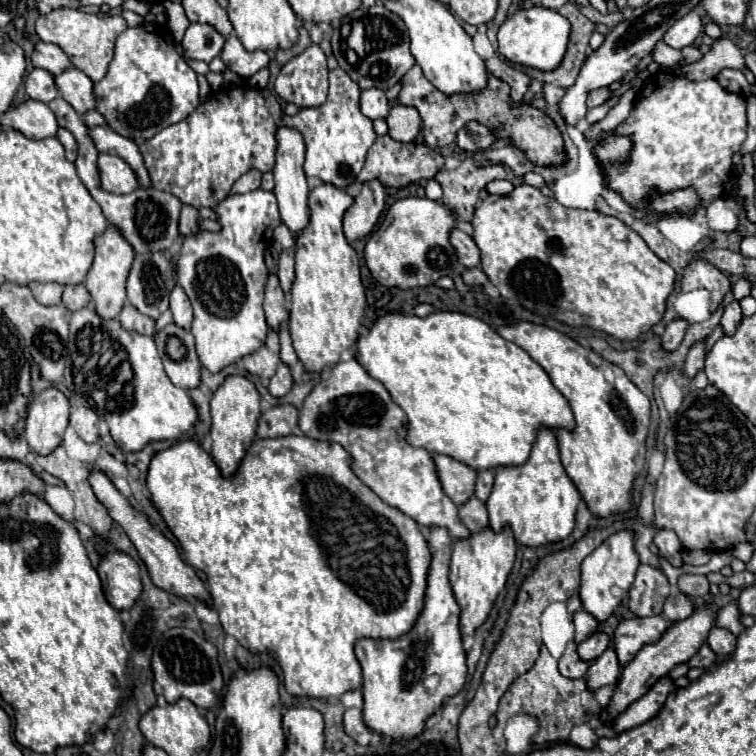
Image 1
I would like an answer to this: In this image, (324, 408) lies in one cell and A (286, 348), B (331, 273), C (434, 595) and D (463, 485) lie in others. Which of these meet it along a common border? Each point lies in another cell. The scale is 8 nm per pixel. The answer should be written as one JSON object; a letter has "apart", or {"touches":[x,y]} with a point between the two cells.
{"A":"apart","B":{"touches":[333,364]},"C":{"touches":[443,527]},"D":{"touches":[440,483]}}

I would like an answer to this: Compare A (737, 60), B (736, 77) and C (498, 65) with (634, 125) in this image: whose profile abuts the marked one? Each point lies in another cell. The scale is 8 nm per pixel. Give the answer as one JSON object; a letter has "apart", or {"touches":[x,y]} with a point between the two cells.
{"A":{"touches":[696,81]},"B":{"touches":[729,90]},"C":"apart"}

